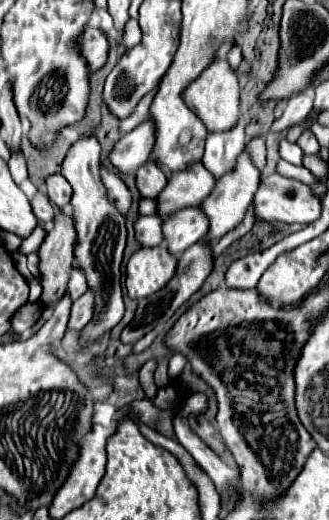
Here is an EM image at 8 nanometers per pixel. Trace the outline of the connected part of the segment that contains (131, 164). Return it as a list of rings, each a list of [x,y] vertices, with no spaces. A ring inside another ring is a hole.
[[[146,121],[122,135],[108,153],[108,161],[120,173],[136,173],[140,165],[148,161],[148,155],[154,145],[154,123]]]

